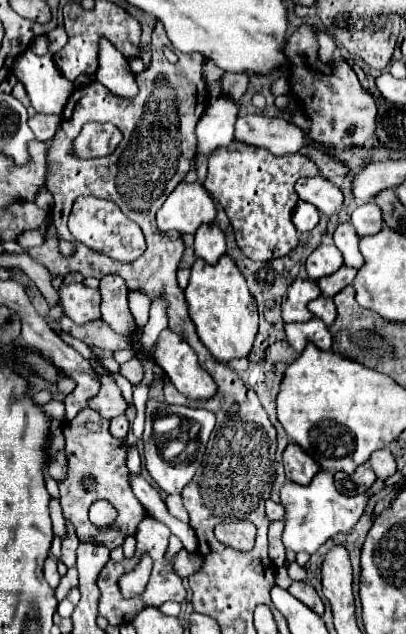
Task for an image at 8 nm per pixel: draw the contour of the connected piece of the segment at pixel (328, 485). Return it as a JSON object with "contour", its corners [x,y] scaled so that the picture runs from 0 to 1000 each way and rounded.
{"contour":[[[791,740],[761,767],[702,760],[702,767],[692,770],[692,795],[702,798],[702,836],[697,836],[702,864],[722,871],[771,874],[805,849],[835,839],[855,839],[879,826],[884,814],[899,808],[904,779],[869,785],[835,779],[823,762],[823,746]]]}

